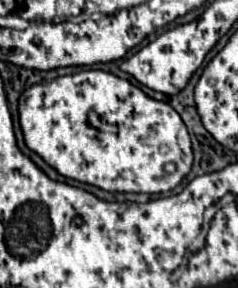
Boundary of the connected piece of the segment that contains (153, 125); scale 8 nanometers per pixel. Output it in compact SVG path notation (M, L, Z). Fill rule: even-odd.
M86 69L72 75L56 77L50 83L32 85L20 95L18 113L24 143L28 145L28 149L38 153L60 175L82 183L90 183L104 191L148 195L166 193L172 191L192 168L192 144L182 117L168 103L150 99L142 89L138 89L130 81L100 69ZM166 163L176 163L174 175L166 175L162 171Z

